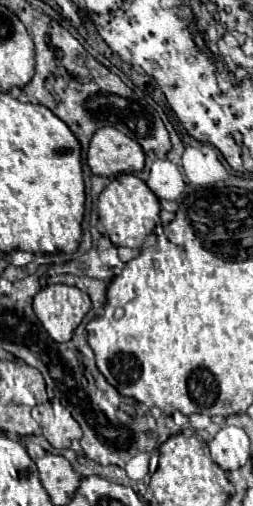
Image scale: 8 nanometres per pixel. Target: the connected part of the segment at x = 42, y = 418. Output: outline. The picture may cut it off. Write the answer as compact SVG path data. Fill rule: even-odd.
M60 402L38 404L32 410L32 418L40 424L44 438L54 448L70 448L72 440L82 438L80 424L72 418L72 414Z

